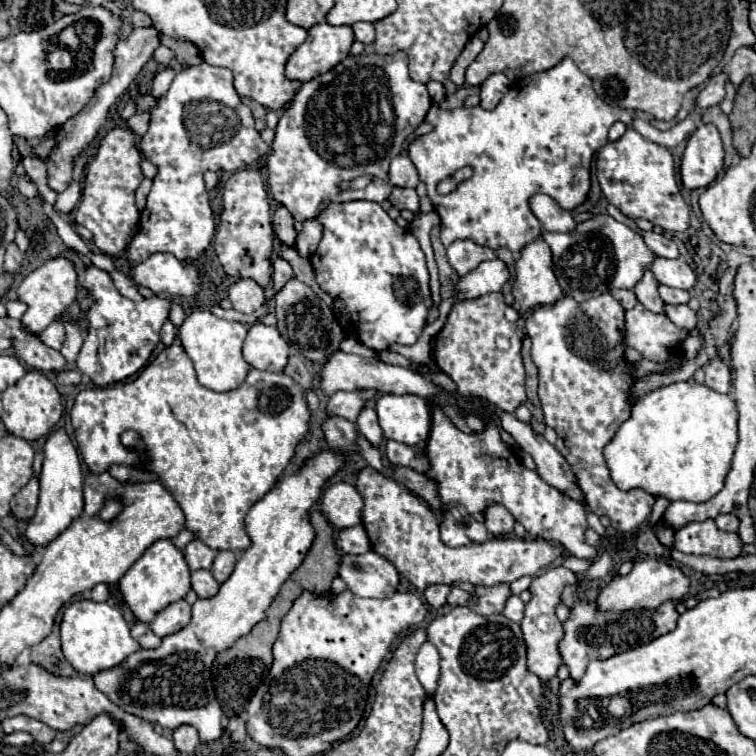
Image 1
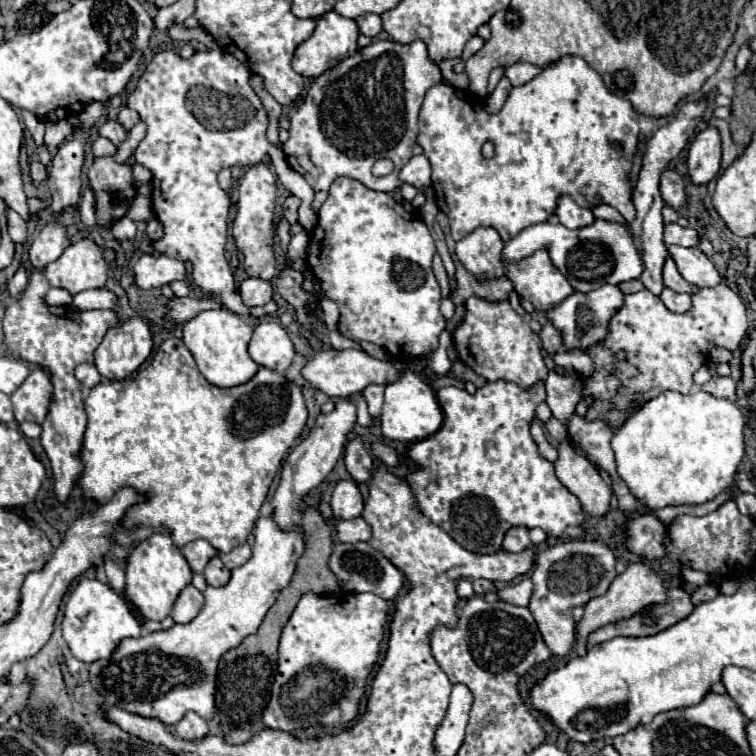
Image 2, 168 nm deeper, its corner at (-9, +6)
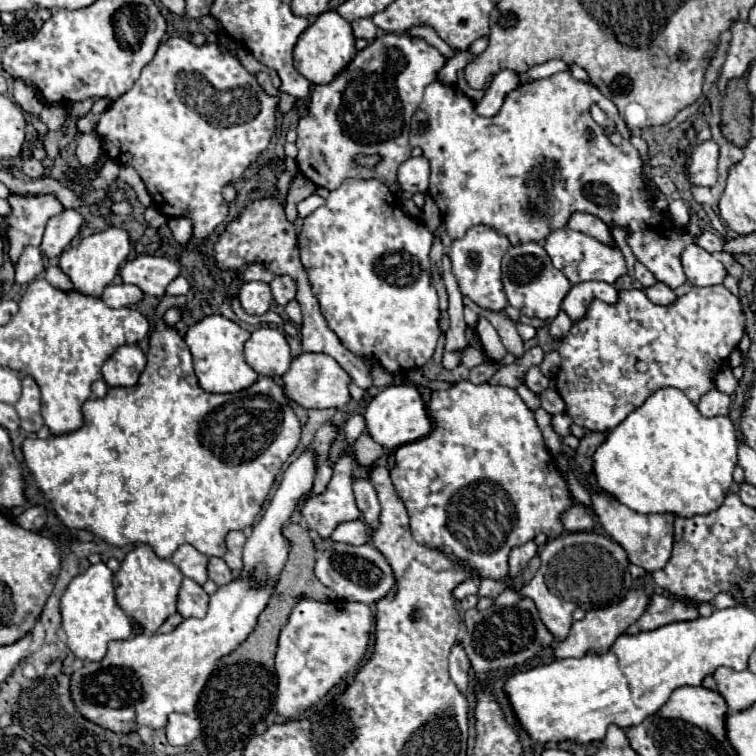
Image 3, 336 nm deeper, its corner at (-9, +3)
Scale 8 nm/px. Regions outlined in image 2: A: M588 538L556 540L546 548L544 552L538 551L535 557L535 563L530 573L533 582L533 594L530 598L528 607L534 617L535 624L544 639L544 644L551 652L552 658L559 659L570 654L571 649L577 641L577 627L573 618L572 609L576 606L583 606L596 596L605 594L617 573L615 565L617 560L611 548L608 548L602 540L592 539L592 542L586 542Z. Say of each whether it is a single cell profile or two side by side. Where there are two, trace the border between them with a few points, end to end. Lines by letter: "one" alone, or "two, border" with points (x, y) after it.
A: one

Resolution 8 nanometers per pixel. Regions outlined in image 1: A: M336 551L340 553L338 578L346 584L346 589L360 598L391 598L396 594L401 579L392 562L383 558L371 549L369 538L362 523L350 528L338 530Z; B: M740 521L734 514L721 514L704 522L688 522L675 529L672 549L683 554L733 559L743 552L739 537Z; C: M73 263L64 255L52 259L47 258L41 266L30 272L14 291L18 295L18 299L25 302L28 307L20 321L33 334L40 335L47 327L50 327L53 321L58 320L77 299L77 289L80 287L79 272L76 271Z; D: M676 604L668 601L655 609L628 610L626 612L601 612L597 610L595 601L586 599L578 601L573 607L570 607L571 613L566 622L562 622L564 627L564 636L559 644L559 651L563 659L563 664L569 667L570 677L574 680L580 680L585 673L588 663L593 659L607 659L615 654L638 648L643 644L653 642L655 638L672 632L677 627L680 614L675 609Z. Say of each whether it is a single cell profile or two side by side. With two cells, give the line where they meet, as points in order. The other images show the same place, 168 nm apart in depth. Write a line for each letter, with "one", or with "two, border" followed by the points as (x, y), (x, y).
A: two, border (370, 549), (358, 554), (341, 554)
B: two, border (715, 519), (714, 523), (718, 528), (737, 533)
C: one
D: one

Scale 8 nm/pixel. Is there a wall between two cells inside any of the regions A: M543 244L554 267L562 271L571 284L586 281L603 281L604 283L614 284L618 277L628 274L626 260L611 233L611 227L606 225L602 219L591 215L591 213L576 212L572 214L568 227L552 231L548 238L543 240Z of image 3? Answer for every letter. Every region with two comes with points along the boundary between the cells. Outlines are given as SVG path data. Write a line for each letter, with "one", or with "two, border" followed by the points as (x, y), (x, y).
A: two, border (567, 227), (589, 234), (606, 244), (615, 244)

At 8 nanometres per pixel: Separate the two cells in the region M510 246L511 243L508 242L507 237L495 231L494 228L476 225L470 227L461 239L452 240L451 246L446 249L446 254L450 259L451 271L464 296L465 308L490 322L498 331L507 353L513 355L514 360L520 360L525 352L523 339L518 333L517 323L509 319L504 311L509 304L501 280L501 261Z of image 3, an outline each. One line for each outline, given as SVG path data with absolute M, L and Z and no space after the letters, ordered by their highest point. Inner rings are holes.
M487 225L470 227L461 239L452 240L446 254L450 259L451 271L458 282L458 287L465 298L470 298L482 310L503 311L508 304L502 284L501 261L511 243L507 237Z
M465 297L463 298L463 304L466 309L477 314L479 318L484 317L495 327L507 353L513 355L514 360L520 360L520 358L524 356L523 339L518 333L517 323L509 319L504 310L499 312L482 310L482 308L478 307L476 303L473 303L470 298Z

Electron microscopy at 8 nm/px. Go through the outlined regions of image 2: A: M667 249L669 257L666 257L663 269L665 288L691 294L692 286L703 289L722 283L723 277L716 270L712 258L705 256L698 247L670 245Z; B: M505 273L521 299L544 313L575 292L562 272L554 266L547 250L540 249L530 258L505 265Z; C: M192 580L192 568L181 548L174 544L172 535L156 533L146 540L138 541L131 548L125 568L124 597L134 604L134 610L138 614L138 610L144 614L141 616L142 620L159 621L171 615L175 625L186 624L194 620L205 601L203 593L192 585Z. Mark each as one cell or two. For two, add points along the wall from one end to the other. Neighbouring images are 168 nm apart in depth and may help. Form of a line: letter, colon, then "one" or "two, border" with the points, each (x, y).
A: two, border (669, 256), (677, 271), (692, 285)
B: one
C: two, border (191, 583), (177, 596), (170, 611), (171, 614)

